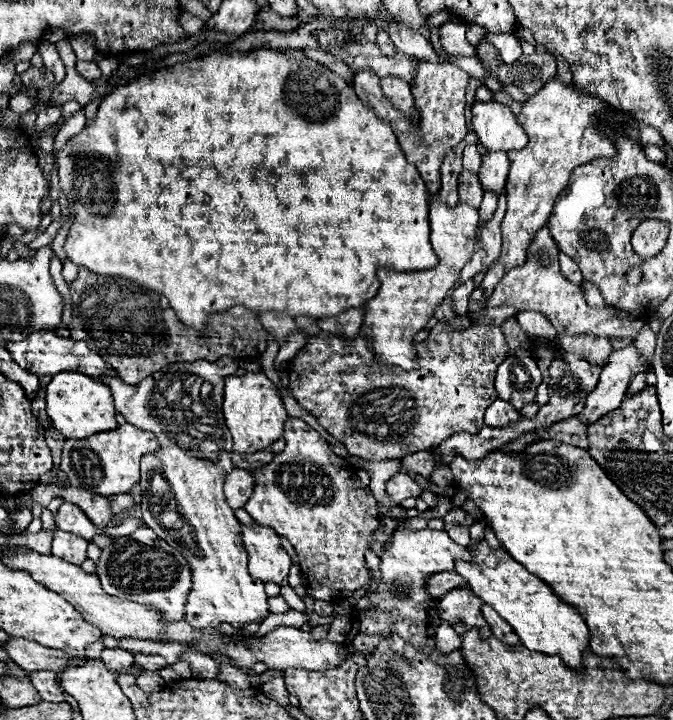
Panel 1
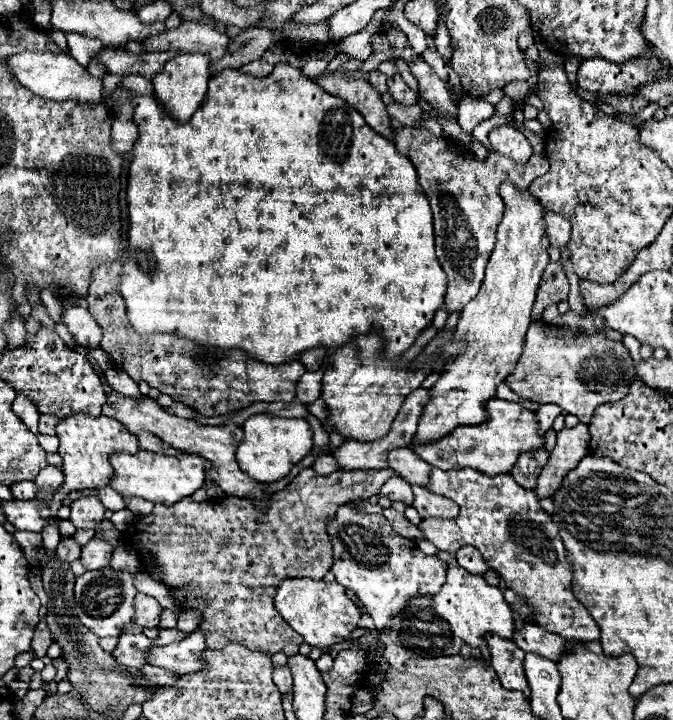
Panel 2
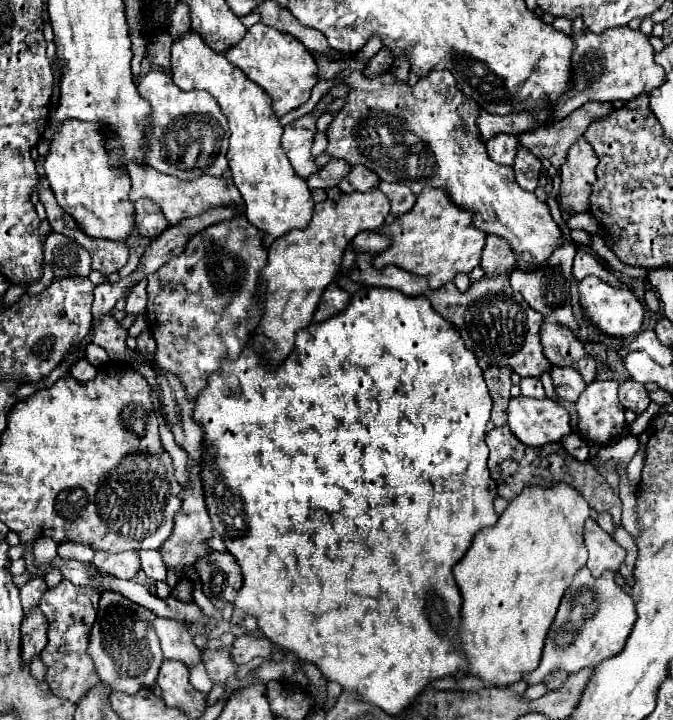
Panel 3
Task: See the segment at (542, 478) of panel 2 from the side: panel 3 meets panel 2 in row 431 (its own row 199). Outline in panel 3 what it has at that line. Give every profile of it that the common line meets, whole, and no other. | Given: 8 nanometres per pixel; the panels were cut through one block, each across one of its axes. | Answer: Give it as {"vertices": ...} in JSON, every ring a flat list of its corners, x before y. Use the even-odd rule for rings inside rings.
{"vertices":[[582,136,576,144,570,146,566,164,560,168,560,202,564,210,584,212,588,210,590,186,596,180,598,158,592,152,592,146]]}

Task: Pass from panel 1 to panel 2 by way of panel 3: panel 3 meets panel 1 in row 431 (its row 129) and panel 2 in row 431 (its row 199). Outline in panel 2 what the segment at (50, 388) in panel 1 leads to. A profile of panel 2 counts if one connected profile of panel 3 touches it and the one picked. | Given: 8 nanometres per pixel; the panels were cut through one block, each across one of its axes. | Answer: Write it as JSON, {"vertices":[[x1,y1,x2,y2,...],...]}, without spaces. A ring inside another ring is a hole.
{"vertices":[[72,414,64,418,56,426,56,436,60,440,58,454,64,458,64,486,62,496,70,490,86,490,86,488,102,488,112,476,112,466,108,462,112,452,138,452,138,438,132,436,124,424,110,416,88,416,88,414]]}

